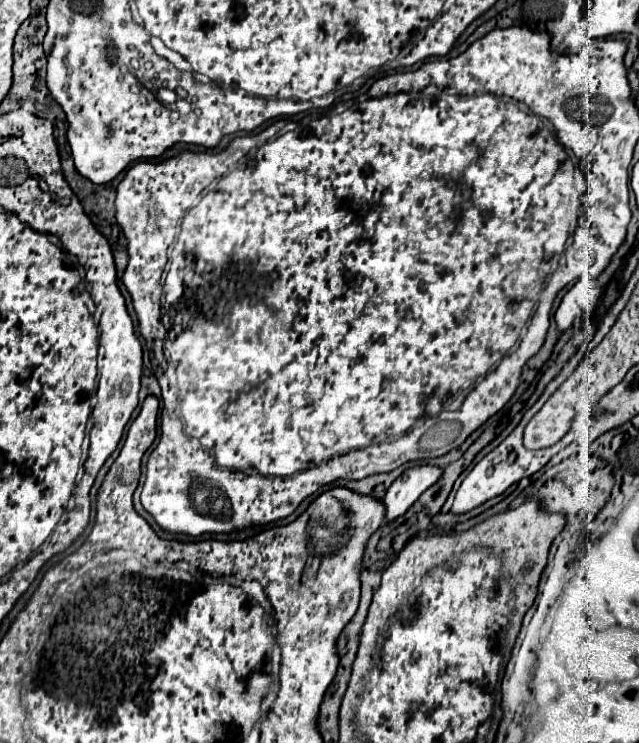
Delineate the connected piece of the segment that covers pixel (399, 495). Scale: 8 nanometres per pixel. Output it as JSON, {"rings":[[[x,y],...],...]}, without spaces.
{"rings":[[[413,466],[405,470],[387,490],[383,502],[387,502],[387,520],[395,520],[405,514],[405,510],[441,478],[443,470],[439,466]]]}

